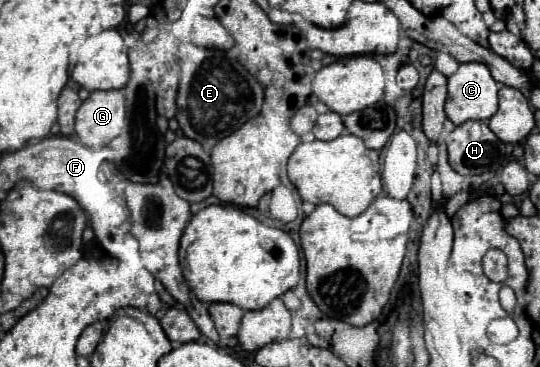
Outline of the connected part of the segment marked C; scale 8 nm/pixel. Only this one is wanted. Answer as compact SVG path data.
M468 62L448 78L446 116L454 124L466 120L488 120L498 108L498 82L490 76L486 64Z

